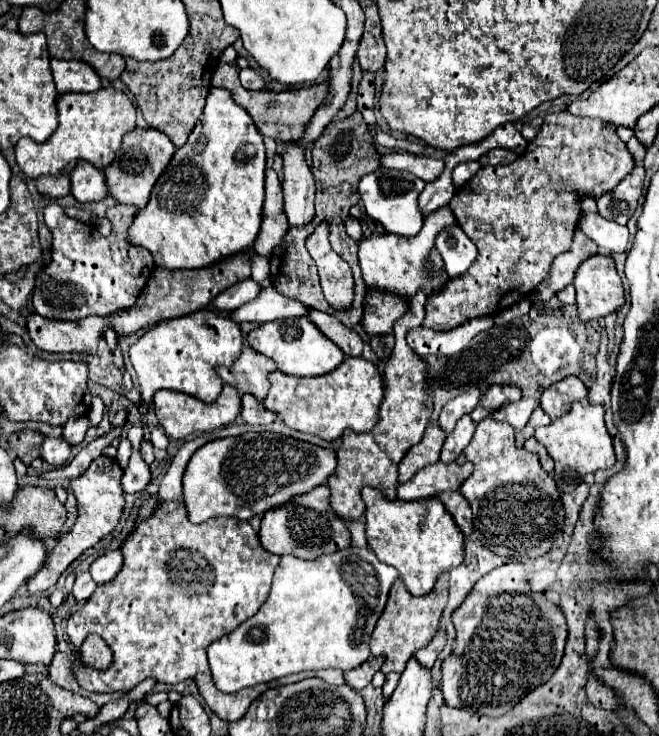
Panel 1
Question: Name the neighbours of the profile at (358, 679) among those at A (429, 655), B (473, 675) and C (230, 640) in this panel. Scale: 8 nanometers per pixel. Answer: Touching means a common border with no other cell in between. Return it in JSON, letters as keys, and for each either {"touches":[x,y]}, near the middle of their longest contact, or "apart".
{"A":"apart","B":"apart","C":{"touches":[359,666]}}

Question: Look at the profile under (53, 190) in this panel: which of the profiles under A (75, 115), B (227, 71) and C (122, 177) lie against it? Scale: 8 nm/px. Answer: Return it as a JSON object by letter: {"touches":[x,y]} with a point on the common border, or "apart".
{"A":{"touches":[49,175]},"B":"apart","C":"apart"}

